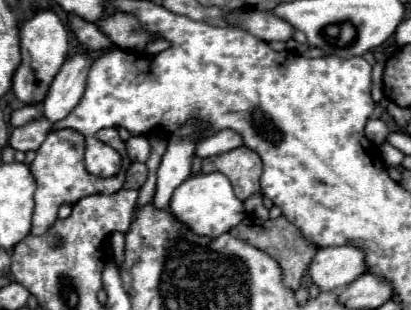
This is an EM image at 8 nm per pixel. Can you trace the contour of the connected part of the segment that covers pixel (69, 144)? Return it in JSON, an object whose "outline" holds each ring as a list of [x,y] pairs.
{"outline":[[[60,129],[54,131],[46,137],[46,141],[40,145],[40,149],[36,151],[36,159],[30,163],[30,171],[36,177],[36,209],[34,209],[34,217],[32,217],[32,231],[30,233],[46,233],[46,229],[56,221],[58,217],[58,207],[62,203],[72,203],[78,201],[78,197],[86,197],[86,195],[94,195],[94,193],[116,193],[118,189],[122,189],[124,185],[124,175],[126,169],[130,167],[130,159],[126,155],[126,147],[124,141],[118,137],[116,129],[100,129],[96,133],[96,139],[110,145],[112,149],[116,149],[122,157],[122,167],[114,177],[98,177],[86,171],[84,167],[84,135],[74,131],[74,129]]]}

